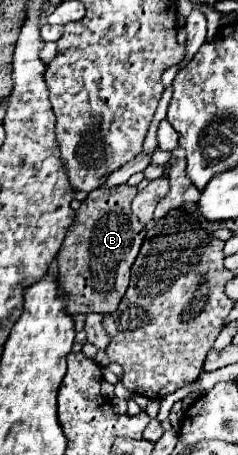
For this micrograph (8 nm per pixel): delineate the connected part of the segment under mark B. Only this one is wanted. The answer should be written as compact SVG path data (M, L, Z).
M126 183L102 187L90 193L76 211L76 219L70 225L66 241L58 253L60 289L66 295L70 315L108 315L118 309L118 303L122 301L130 283L130 269L146 239L146 227L138 221L138 217L134 217L130 209L136 193L136 187Z

